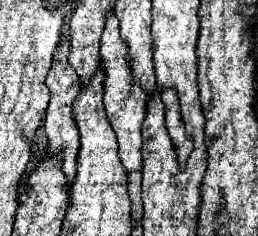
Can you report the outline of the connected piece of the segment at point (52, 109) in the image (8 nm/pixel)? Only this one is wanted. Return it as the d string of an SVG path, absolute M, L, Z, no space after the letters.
M64 36L54 52L52 58L52 68L46 76L46 86L50 90L50 104L46 110L46 118L44 118L44 130L48 136L48 154L64 154L64 164L62 170L68 178L68 182L72 184L74 176L76 176L76 156L78 156L78 148L80 148L80 136L76 130L76 122L72 118L72 102L80 92L80 78L74 72L74 68L68 64L68 50L70 50L70 38Z

